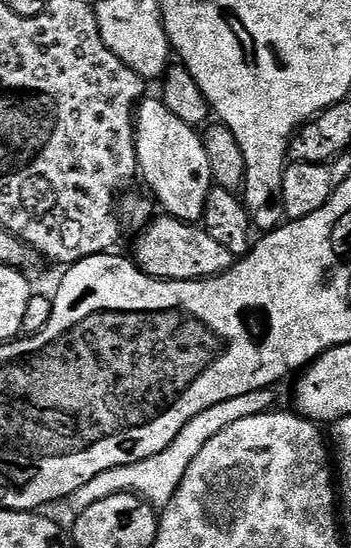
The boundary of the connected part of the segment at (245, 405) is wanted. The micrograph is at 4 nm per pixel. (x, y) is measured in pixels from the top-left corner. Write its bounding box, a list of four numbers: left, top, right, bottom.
[65,388,275,515]

